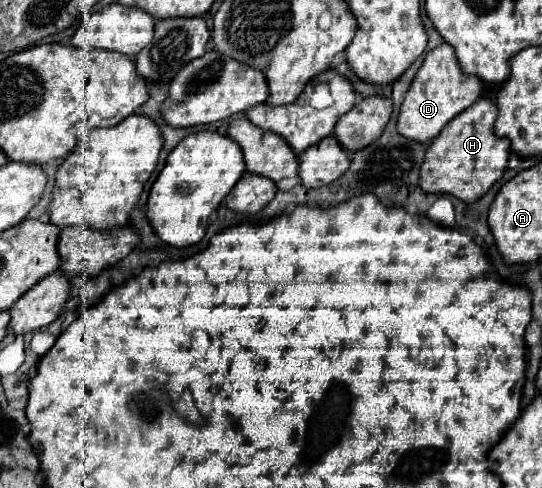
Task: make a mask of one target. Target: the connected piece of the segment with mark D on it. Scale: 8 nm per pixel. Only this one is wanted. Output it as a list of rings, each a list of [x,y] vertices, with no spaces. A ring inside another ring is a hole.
[[[441,43],[439,47],[431,49],[425,55],[423,65],[419,67],[405,95],[405,101],[401,105],[399,119],[397,119],[397,131],[407,139],[413,139],[419,143],[431,143],[439,135],[439,131],[455,115],[471,107],[481,97],[481,93],[483,93],[481,79],[477,79],[477,75],[465,75],[461,71],[461,65],[457,63],[457,55],[453,47],[449,47],[447,43]]]

